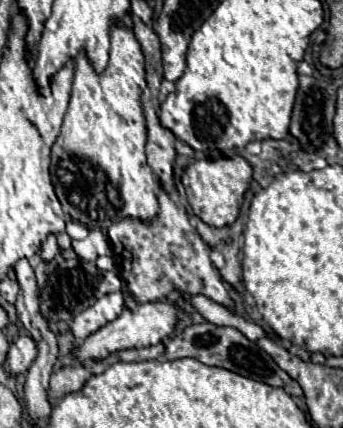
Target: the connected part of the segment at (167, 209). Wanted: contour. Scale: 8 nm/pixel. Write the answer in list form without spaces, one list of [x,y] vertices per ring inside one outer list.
[[[163,187],[157,189],[157,199],[159,199],[159,213],[155,219],[139,221],[127,217],[111,225],[107,231],[109,241],[113,245],[115,265],[119,271],[123,271],[127,295],[131,295],[139,303],[147,303],[147,301],[159,301],[167,293],[177,289],[181,293],[207,295],[209,299],[233,309],[233,301],[227,295],[225,283],[219,271],[213,269],[207,245],[199,237],[195,227],[189,223],[187,211],[181,205],[177,205]]]

